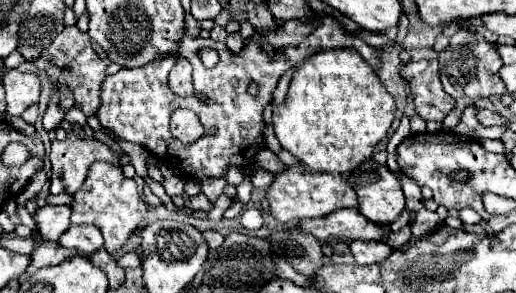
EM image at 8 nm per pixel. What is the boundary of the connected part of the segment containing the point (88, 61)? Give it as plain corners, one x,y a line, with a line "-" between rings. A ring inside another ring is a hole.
68,26
62,34
56,36
56,40
52,40
52,44
42,52
42,56
34,60
34,64
48,74
48,80
54,86
52,102
50,102
50,106
44,112
44,118
42,118
42,124
44,124
44,128
48,132
54,130
62,122
62,118
64,118
64,110
58,106
58,84
60,82
66,84
74,92
76,108
86,112
86,116
96,114
96,110
100,108
100,86
102,86
102,82
106,78
106,66
98,58
98,54
94,52
88,34
80,32
76,26

